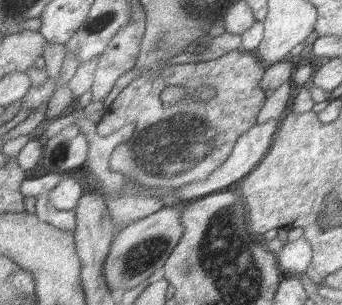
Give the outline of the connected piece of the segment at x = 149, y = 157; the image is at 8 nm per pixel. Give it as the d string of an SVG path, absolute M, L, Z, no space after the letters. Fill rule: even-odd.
M234 50L210 62L166 66L164 80L152 76L134 78L96 124L96 136L112 136L122 126L136 126L136 134L132 134L124 146L112 150L112 172L120 172L138 186L154 190L178 190L208 180L210 174L228 160L242 134L256 126L258 110L266 102L264 88L260 88L266 68L268 66L256 56L256 52ZM164 86L180 86L186 94L176 104L164 106L160 102ZM202 88L214 90L214 96L208 102L192 98L192 92Z

